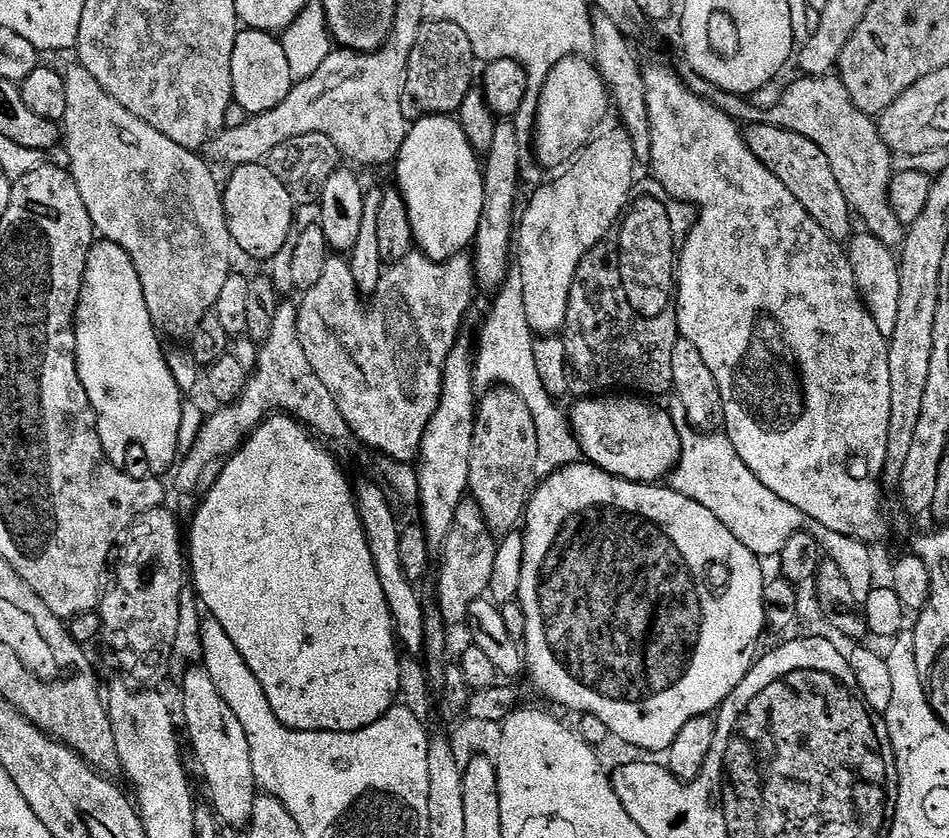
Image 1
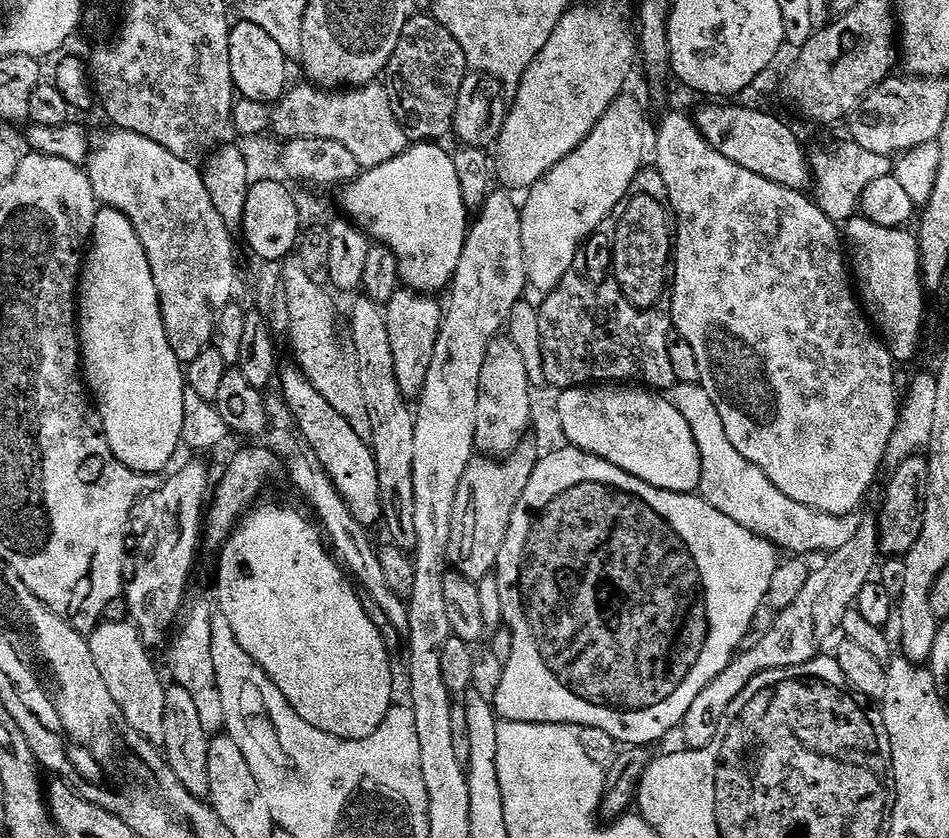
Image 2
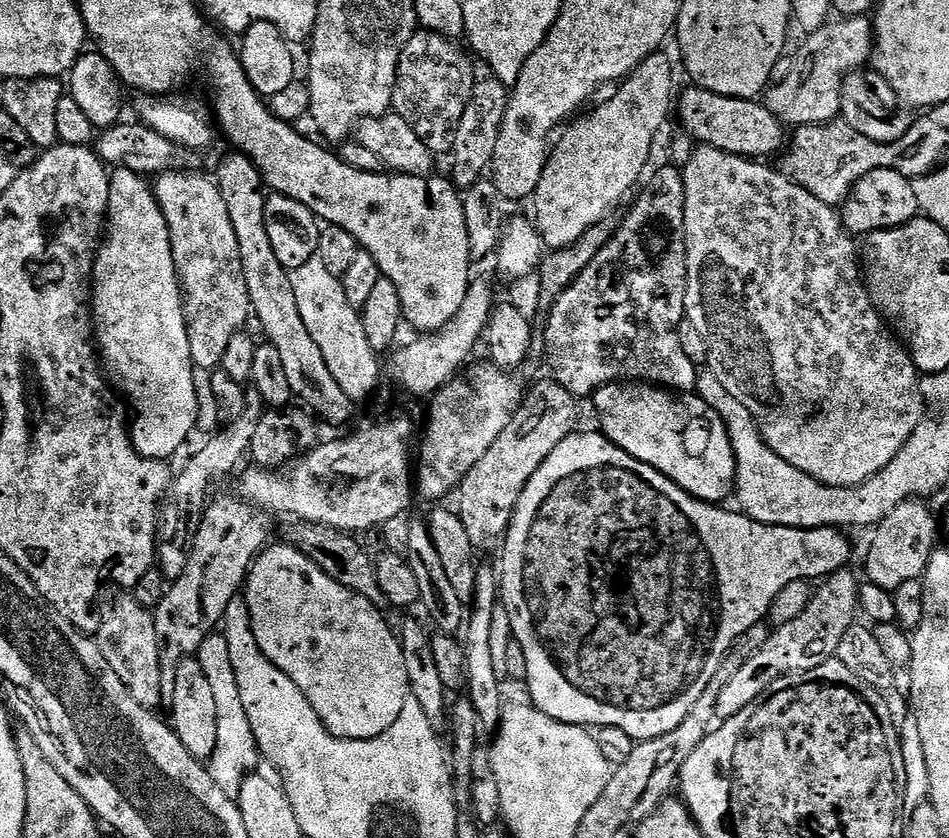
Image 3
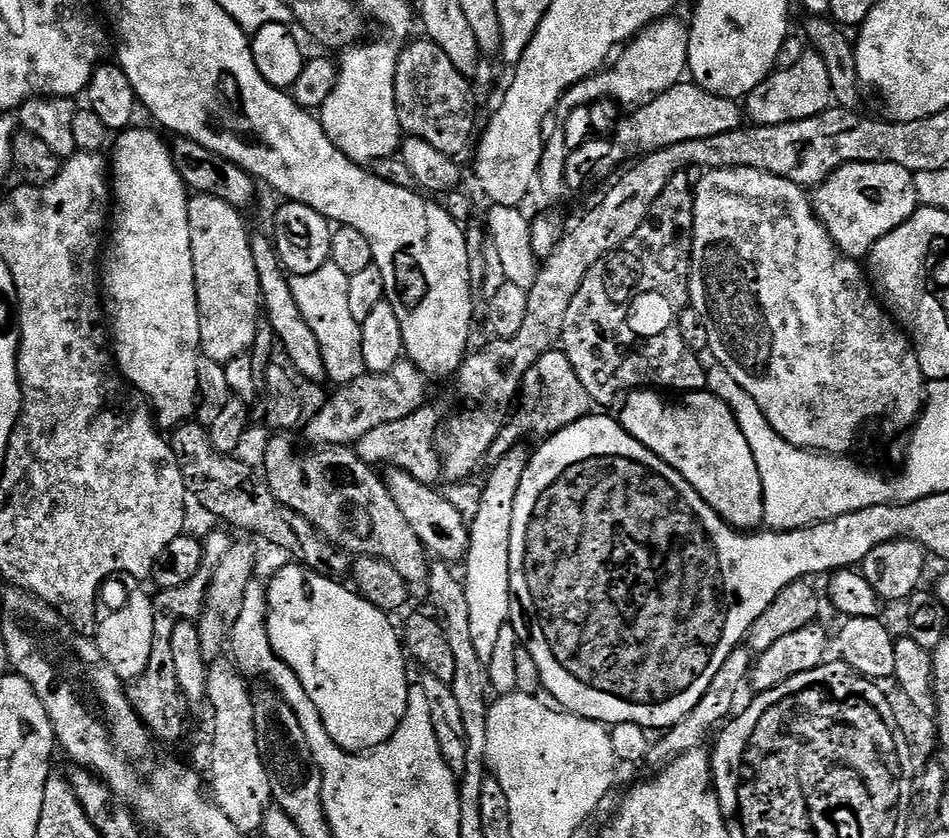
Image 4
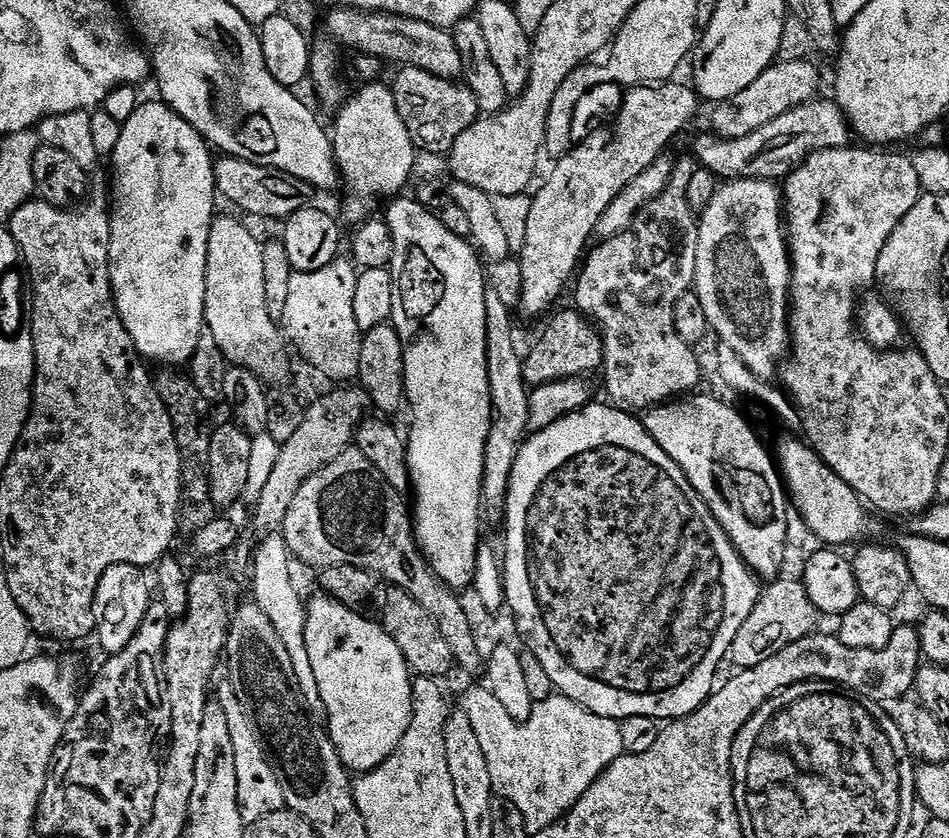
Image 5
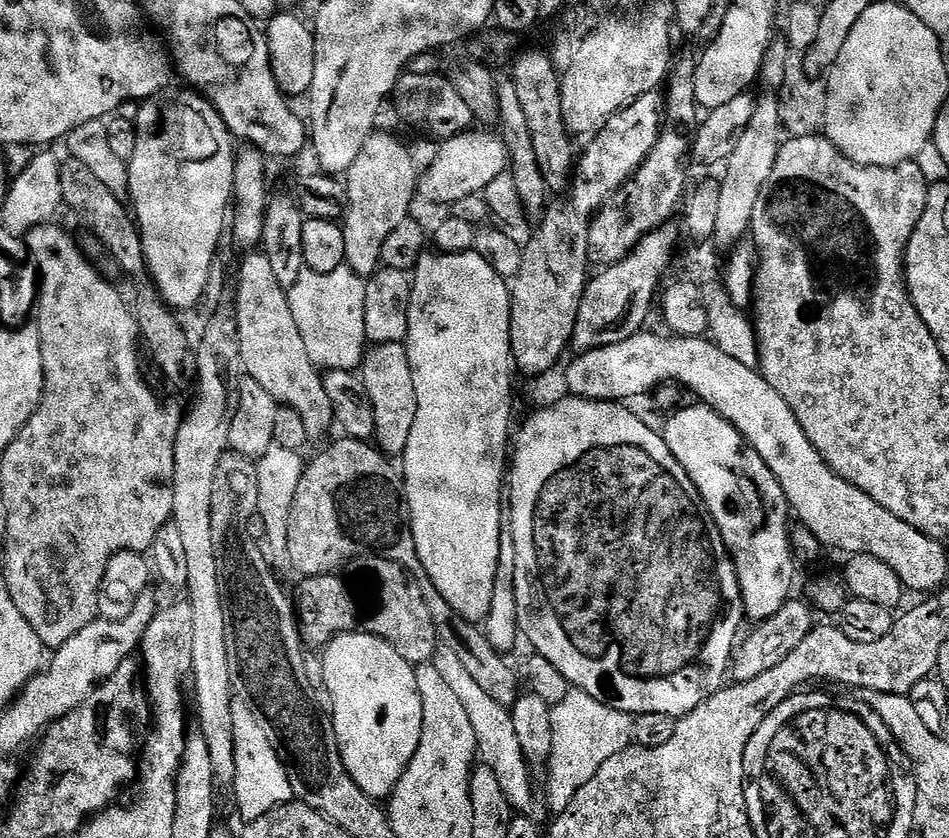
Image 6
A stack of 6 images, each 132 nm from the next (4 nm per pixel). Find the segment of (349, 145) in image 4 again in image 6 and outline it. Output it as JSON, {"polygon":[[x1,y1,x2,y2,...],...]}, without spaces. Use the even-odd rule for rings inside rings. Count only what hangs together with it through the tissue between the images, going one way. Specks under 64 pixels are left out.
{"polygon":[[377,130,365,141,362,150,358,150,358,158,354,158,348,167,342,180,342,192,347,200,342,216,346,242,344,259,357,275,367,278,381,267,380,251,384,240,412,212,412,199,418,196,418,168,416,172,407,146,398,137]]}

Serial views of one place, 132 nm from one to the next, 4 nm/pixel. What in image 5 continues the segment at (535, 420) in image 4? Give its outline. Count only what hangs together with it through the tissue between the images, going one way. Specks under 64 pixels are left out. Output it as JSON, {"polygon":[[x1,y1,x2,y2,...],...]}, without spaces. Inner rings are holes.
{"polygon":[[557,311,551,317,553,320,545,326,540,341,523,357,524,376,527,385,535,386,555,380,584,378,589,375,587,372,592,372,595,368,597,371,603,365,604,341,601,340,595,323,579,311,571,311]]}

